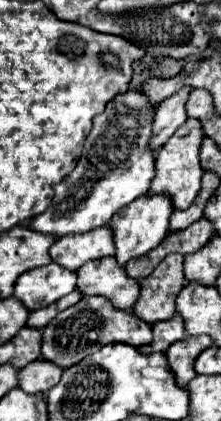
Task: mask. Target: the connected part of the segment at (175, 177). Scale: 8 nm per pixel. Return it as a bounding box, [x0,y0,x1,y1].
[151,118,205,208]

